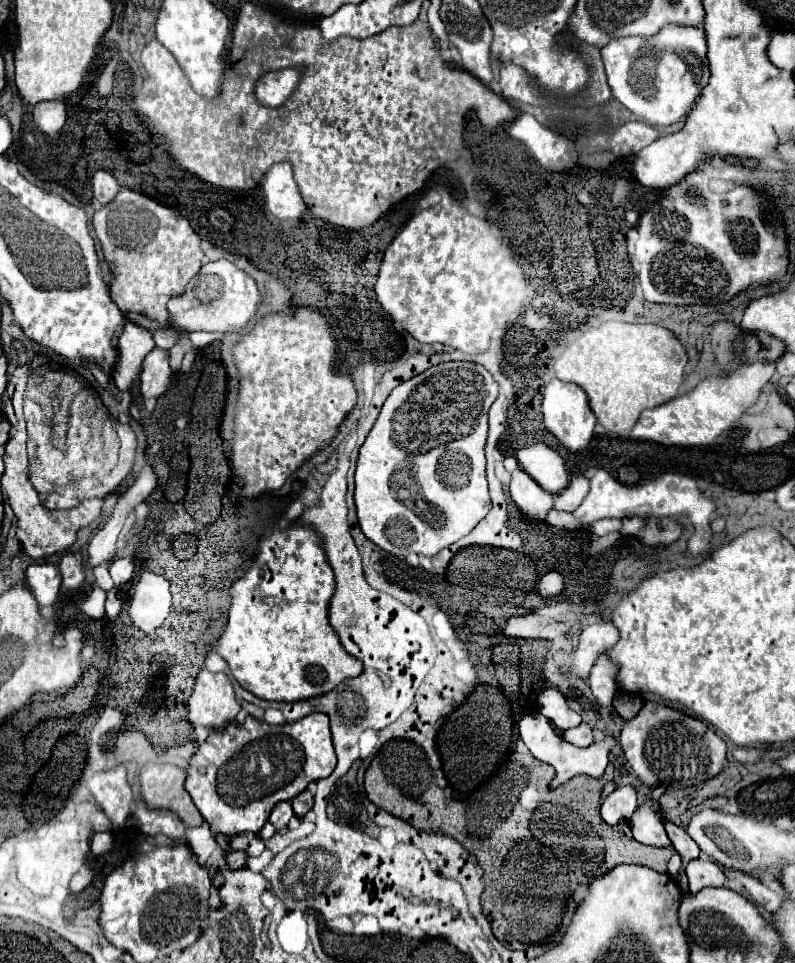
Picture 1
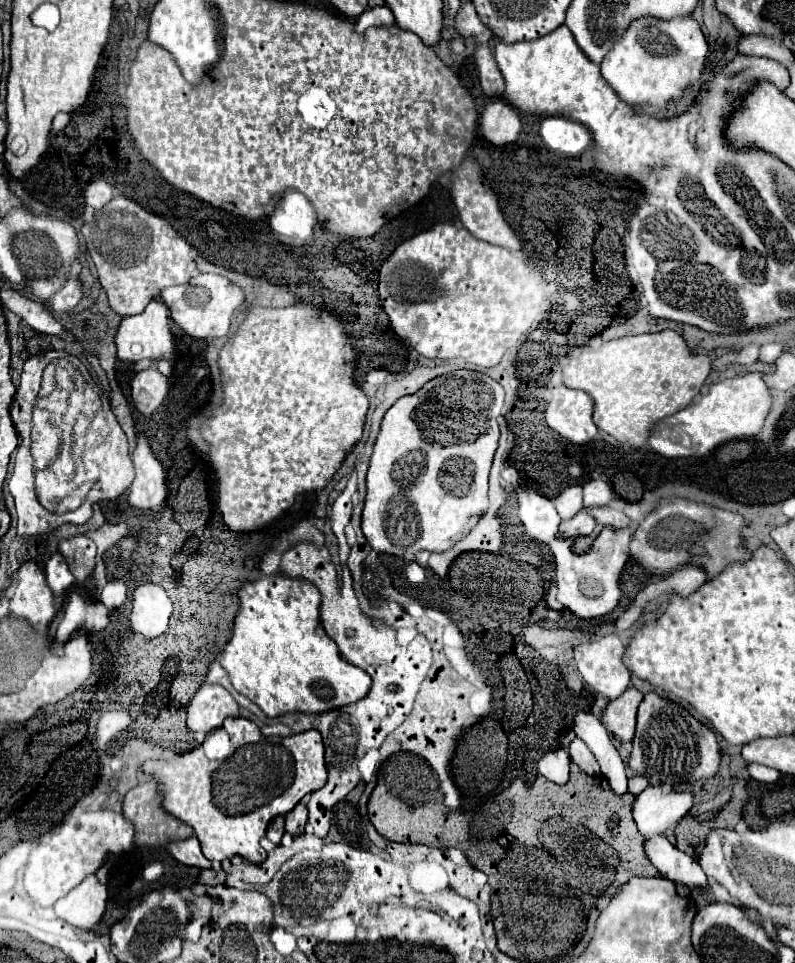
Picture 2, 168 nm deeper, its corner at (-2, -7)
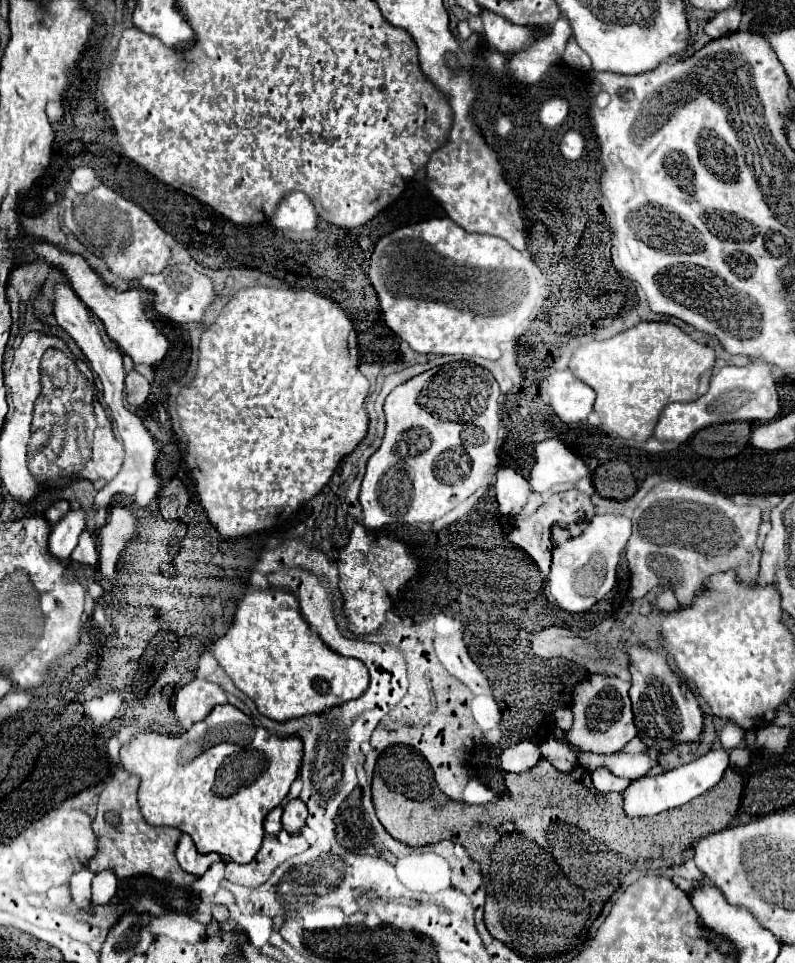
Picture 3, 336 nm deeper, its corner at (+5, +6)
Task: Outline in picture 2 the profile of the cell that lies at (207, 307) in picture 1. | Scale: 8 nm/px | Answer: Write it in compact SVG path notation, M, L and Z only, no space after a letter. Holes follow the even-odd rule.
M199 274L183 286L171 286L163 290L163 302L167 304L173 322L191 338L219 338L227 336L231 318L245 302L245 292L231 280L219 274Z

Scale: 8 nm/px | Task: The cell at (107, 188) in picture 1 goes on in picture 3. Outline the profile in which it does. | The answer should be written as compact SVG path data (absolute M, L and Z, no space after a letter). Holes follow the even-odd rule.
M78 167L72 171L68 185L76 191L76 193L88 193L94 185L96 185L96 173L90 167Z

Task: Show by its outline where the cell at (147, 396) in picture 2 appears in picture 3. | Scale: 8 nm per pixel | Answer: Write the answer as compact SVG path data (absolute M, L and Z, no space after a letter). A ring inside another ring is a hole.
M130 371L126 375L126 401L134 407L142 405L150 393L150 383L136 371Z

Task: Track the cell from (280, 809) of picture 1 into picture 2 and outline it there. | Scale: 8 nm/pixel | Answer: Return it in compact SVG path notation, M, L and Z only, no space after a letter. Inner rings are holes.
M277 816L275 820L271 820L269 828L267 828L267 838L273 842L273 844L279 844L281 838L285 834L285 816Z

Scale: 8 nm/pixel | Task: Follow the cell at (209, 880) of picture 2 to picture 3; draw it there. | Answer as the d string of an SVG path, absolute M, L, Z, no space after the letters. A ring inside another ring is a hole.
M130 775L126 781L110 781L106 789L100 793L98 801L98 815L94 817L92 829L96 831L98 849L96 855L88 861L86 869L92 873L100 871L114 871L120 881L148 875L156 881L164 881L172 887L188 887L192 881L196 881L194 875L182 871L182 867L176 863L176 846L181 837L181 831L174 827L152 827L144 821L140 815L140 807L136 801L140 779L136 775Z

